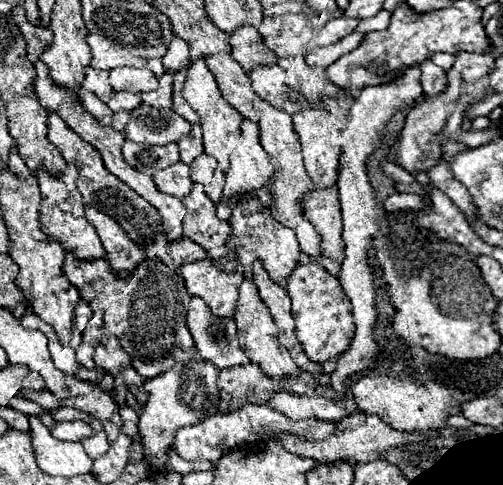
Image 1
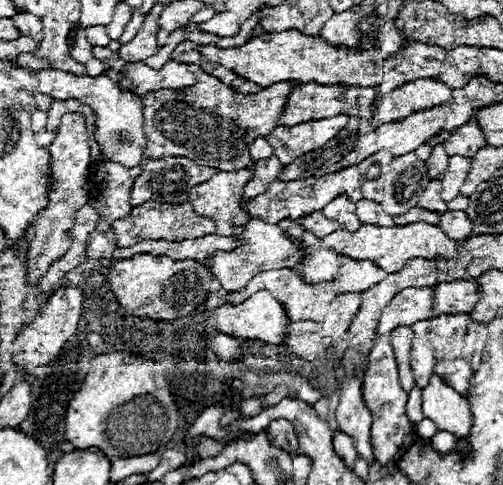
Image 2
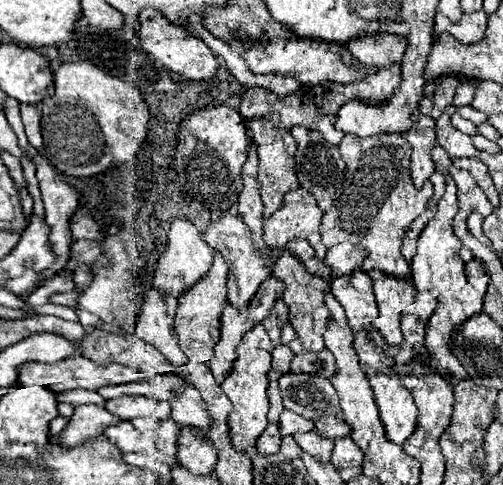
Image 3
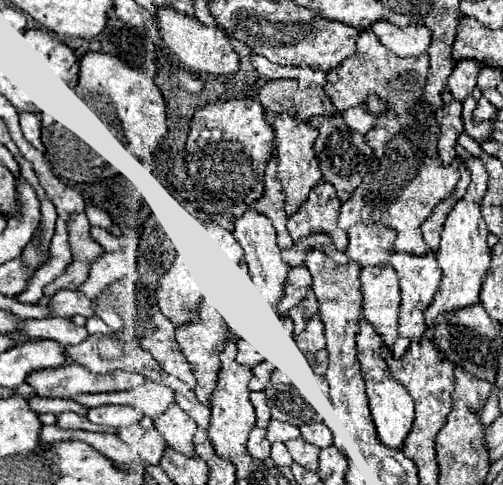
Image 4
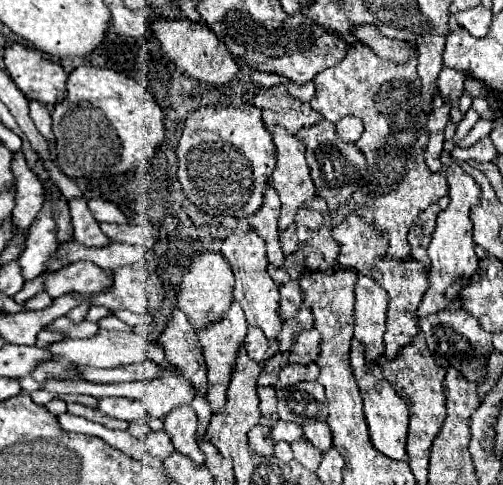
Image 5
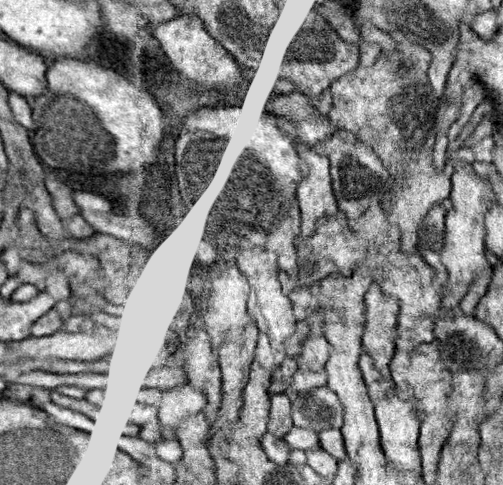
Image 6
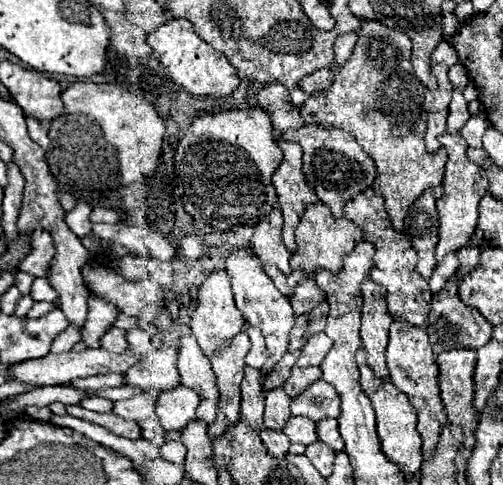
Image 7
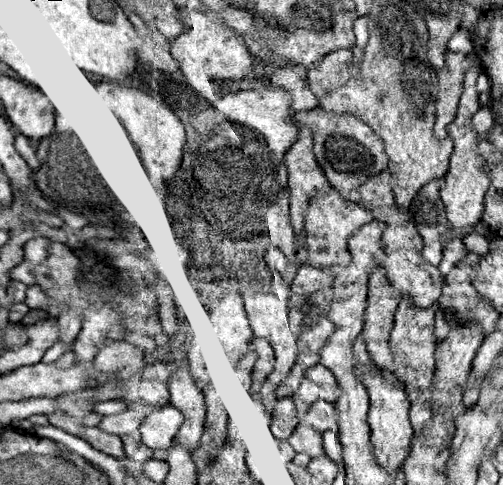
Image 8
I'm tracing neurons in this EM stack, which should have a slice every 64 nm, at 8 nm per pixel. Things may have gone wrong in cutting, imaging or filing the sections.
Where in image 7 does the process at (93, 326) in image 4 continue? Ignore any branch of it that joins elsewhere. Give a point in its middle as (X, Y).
(139, 342)

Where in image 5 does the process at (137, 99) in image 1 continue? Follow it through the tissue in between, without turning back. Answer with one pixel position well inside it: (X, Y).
(319, 434)

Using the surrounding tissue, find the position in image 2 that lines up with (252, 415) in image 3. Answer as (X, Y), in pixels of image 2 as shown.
(429, 238)

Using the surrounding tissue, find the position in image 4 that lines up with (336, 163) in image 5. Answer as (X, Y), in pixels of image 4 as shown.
(347, 154)

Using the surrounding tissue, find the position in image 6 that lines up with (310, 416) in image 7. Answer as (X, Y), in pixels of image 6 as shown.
(315, 426)

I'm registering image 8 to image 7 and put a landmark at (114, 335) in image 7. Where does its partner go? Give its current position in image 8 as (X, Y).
(107, 347)

